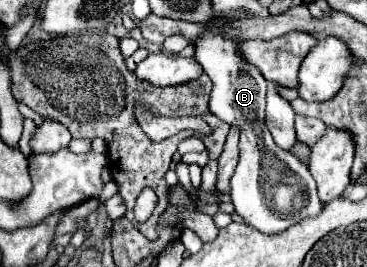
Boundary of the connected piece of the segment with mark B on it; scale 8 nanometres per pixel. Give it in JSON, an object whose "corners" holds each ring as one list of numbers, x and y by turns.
{"corners":[[221,19,209,23,211,31,207,31,195,43,195,59,203,65,203,71,213,81,209,109,225,123,241,129,241,161,235,169,235,175,231,177,231,197,235,213,239,213,245,223,263,233,283,231,299,223,301,219,317,217,325,205,317,195,317,185,311,171,303,167,303,163,293,153,283,151,275,145,271,133,267,131,267,125,263,123,267,81,257,71,257,67,245,63,239,53,239,41,217,33,217,27,221,23]]}

